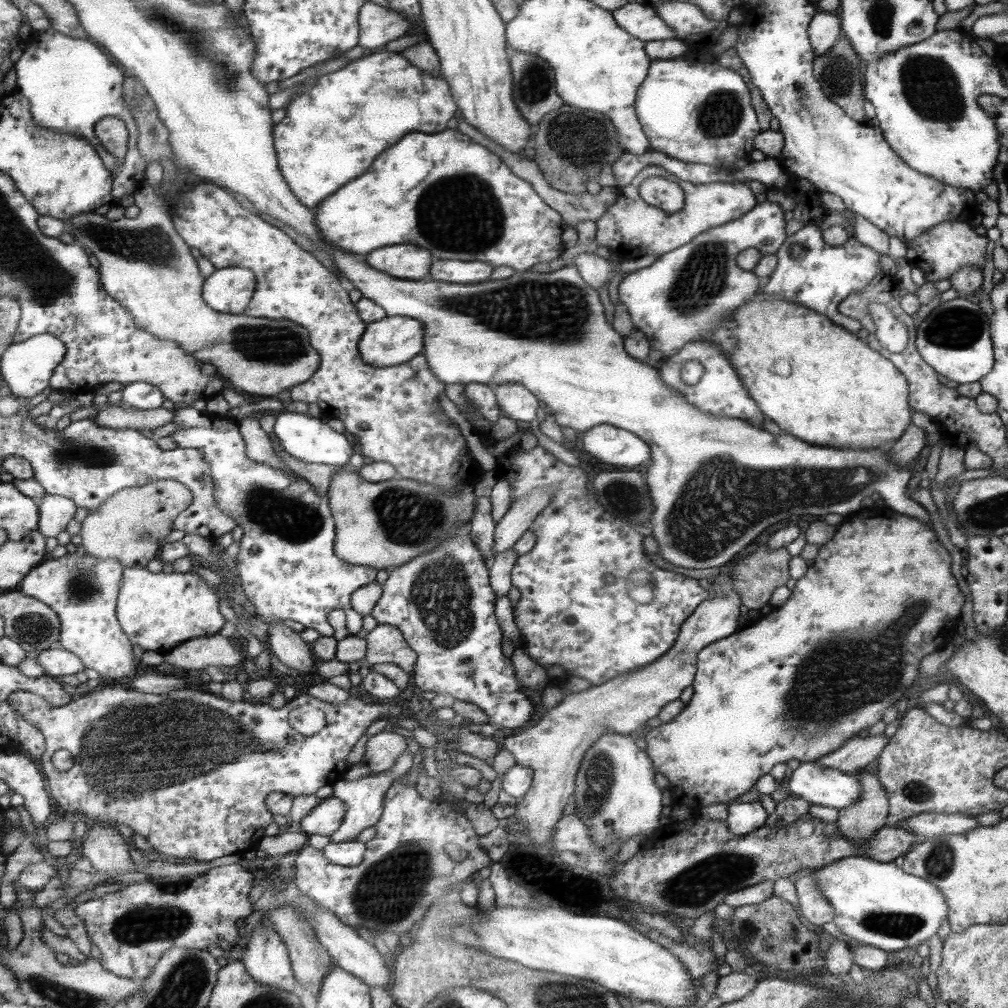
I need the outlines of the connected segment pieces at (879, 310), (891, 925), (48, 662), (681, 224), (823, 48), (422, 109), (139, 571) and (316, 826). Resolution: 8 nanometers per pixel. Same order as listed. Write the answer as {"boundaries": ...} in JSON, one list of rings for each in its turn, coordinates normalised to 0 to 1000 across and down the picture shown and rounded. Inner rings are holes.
{"boundaries":[[[[864,299],[859,307],[868,324],[866,334],[885,351],[894,349],[901,338],[901,327],[898,320],[891,318],[878,301]]],[[[844,848],[822,856],[820,859],[805,864],[810,878],[826,901],[826,915],[838,929],[854,938],[872,940],[880,946],[896,940],[910,939],[916,933],[924,931],[932,924],[934,916],[939,911],[939,898],[932,881],[916,870],[894,865],[894,860],[886,859],[886,855],[872,855],[860,849]]],[[[55,641],[37,650],[39,659],[46,665],[46,669],[58,673],[60,671],[74,670],[84,665],[84,660],[78,651],[64,642]]],[[[645,163],[633,171],[622,185],[613,188],[610,200],[602,205],[599,212],[589,220],[591,229],[589,238],[594,244],[601,244],[615,256],[628,257],[644,252],[655,255],[665,248],[677,245],[691,233],[715,225],[743,210],[749,204],[747,189],[736,181],[720,179],[701,183],[686,183],[674,179],[655,165]],[[646,175],[654,175],[663,180],[669,180],[677,187],[678,204],[672,210],[661,211],[658,207],[642,202],[634,194],[634,184]]],[[[811,12],[800,30],[809,55],[815,55],[832,39],[834,32],[830,17],[820,12]]],[[[374,52],[334,70],[317,74],[311,87],[288,99],[281,118],[272,127],[276,166],[289,190],[299,202],[311,208],[342,181],[362,173],[372,155],[380,151],[380,147],[390,145],[398,135],[406,131],[435,132],[443,128],[443,119],[454,106],[449,103],[450,96],[445,89],[446,85],[438,75],[416,69],[393,52]]],[[[124,563],[117,614],[132,639],[162,650],[186,634],[212,630],[223,617],[215,605],[214,589],[195,570],[152,569],[146,563]]],[[[324,791],[298,813],[298,823],[305,829],[317,827],[326,830],[338,817],[342,803],[341,796],[337,792]]]]}

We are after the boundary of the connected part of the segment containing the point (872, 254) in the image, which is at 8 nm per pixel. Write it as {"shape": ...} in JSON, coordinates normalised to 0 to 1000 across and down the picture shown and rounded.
{"shape":[[[802,223],[780,234],[768,253],[770,263],[756,290],[768,292],[819,313],[826,321],[840,326],[840,329],[850,330],[854,327],[852,318],[836,313],[831,308],[831,302],[846,289],[859,285],[874,269],[871,263],[874,252],[856,244],[847,234],[842,234],[834,244],[824,244],[815,237],[812,225]]]}

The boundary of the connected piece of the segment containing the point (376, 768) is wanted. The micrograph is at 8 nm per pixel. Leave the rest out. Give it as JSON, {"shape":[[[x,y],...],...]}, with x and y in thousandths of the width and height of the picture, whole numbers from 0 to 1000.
{"shape":[[[377,725],[363,734],[357,755],[369,767],[375,767],[384,764],[402,743],[404,738],[400,730]]]}

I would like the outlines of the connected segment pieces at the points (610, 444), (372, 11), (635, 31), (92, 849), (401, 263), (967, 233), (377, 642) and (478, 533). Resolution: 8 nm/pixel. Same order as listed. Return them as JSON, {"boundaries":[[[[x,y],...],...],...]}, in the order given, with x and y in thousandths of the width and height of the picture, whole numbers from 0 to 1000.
{"boundaries":[[[[590,423],[578,429],[572,437],[576,437],[582,450],[602,462],[628,464],[648,458],[646,445],[641,438],[622,426]]],[[[364,1],[355,13],[355,46],[380,46],[382,42],[400,36],[406,28],[407,24],[400,19],[400,15]]],[[[632,2],[606,12],[611,24],[638,42],[669,38],[669,30],[646,7]]],[[[98,816],[90,819],[81,837],[82,847],[95,863],[104,865],[131,865],[135,861],[128,847],[129,839],[114,819]]],[[[392,242],[388,246],[376,246],[376,250],[366,250],[363,261],[375,269],[398,278],[418,279],[427,270],[428,252],[422,246],[410,242]]],[[[951,219],[932,220],[930,225],[898,240],[898,258],[904,266],[916,269],[919,280],[940,277],[946,270],[956,264],[966,264],[974,269],[975,260],[979,258],[979,237],[977,232],[970,233],[961,222]]],[[[385,619],[373,620],[362,632],[361,654],[370,662],[381,658],[395,661],[402,669],[410,667],[414,648],[407,643],[395,623]]],[[[474,494],[471,502],[470,511],[465,518],[464,531],[470,541],[477,549],[479,556],[484,561],[490,554],[488,552],[488,540],[490,538],[490,522],[487,515],[486,494]]]]}

